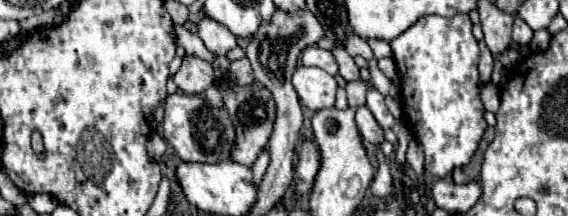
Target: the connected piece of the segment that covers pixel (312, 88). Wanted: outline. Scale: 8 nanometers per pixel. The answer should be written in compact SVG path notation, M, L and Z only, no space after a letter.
M297 67L293 73L293 87L299 95L299 101L311 111L335 105L337 81L319 67Z

